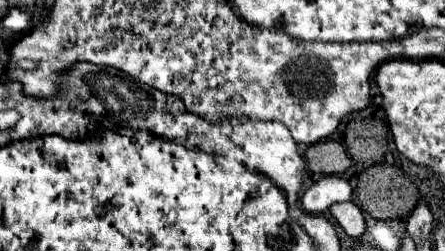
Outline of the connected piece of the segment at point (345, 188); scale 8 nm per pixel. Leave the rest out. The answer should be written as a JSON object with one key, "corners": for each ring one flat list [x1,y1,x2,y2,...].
{"corners":[[325,175,305,191,301,203,307,213,323,213,333,203,349,199,351,199,351,185,337,175]]}

